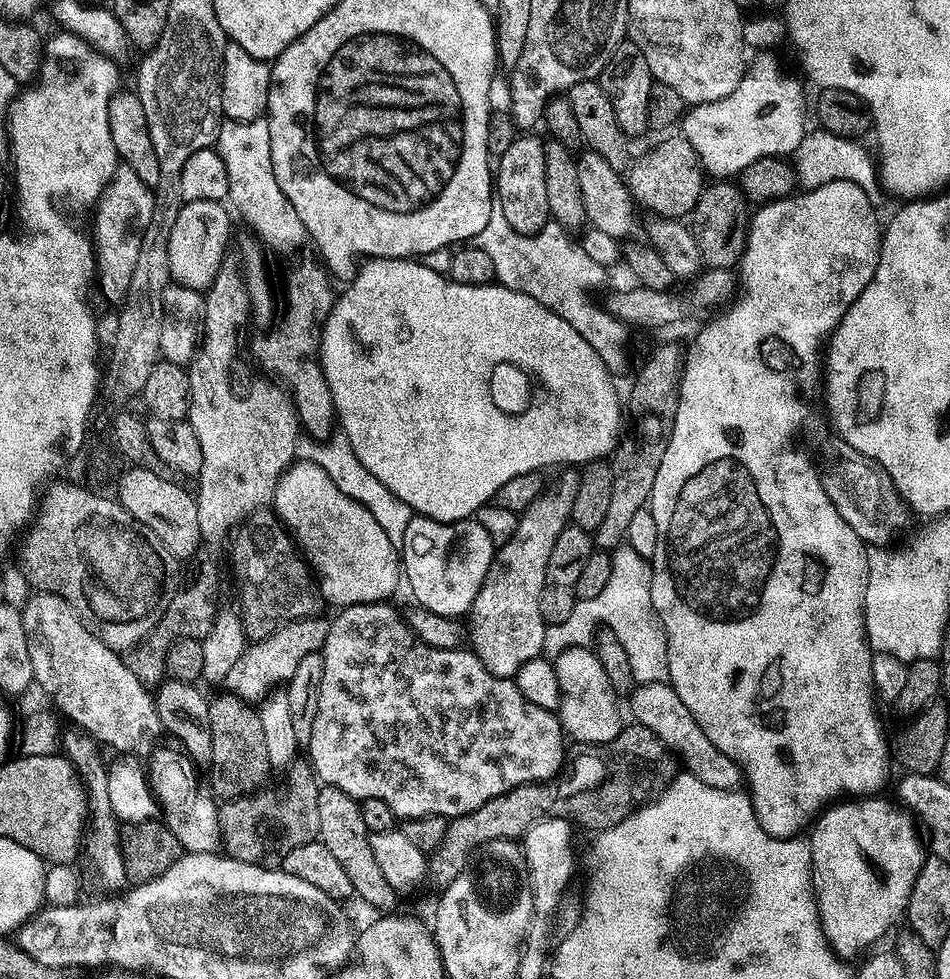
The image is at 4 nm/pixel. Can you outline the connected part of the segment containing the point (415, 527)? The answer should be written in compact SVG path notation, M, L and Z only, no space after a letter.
M413 515L400 549L402 572L419 607L443 617L463 617L472 608L492 565L496 545L475 518L452 524Z

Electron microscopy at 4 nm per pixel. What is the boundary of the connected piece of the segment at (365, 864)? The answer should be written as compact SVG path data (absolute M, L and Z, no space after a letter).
M323 785L318 796L318 811L320 819L319 841L326 846L330 854L334 855L334 858L339 860L342 868L349 875L353 893L378 910L377 913L393 913L398 901L400 901L400 896L382 874L378 861L372 853L371 832L366 826L366 822L363 821L359 801L336 787Z

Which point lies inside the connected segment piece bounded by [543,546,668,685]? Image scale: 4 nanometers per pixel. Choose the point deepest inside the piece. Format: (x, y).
(625, 606)

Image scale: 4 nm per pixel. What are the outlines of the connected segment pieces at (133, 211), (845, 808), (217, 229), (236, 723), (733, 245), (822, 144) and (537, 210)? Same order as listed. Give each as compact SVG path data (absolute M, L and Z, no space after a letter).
M121 163L107 191L96 207L96 232L94 247L96 250L96 274L100 292L112 304L123 305L128 298L130 280L134 278L134 266L138 263L142 249L143 235L151 224L154 215L156 194L130 170L130 166Z
M848 798L833 803L811 825L812 890L816 893L816 909L820 912L820 925L828 947L840 958L856 956L863 948L876 946L871 944L878 943L891 930L892 923L905 915L908 895L926 859L925 845L919 835L912 833L909 815L895 803L874 799L878 798Z
M189 200L181 206L181 214L174 223L174 230L170 233L169 242L171 279L175 283L204 290L218 274L224 261L224 255L230 251L228 235L232 232L232 220L228 217L229 209L227 207L224 209L224 207L225 205L218 200Z
M224 690L221 696L212 696L208 702L210 714L210 743L213 747L212 788L221 801L236 800L261 787L270 772L264 769L266 738L262 734L262 718L249 701L235 693Z
M709 183L690 213L690 229L696 238L701 261L709 268L731 269L740 259L749 219L749 201L735 183Z
M823 130L809 131L800 139L800 145L794 153L794 167L799 181L805 189L811 190L822 186L826 182L845 180L854 182L854 186L861 188L874 202L880 202L886 196L878 175L878 164L872 156L863 148L861 141L847 136L835 136Z
M520 134L501 154L500 165L497 163L494 168L494 196L498 201L498 212L503 223L521 236L539 232L549 223L544 146L539 139L536 141L532 134Z

